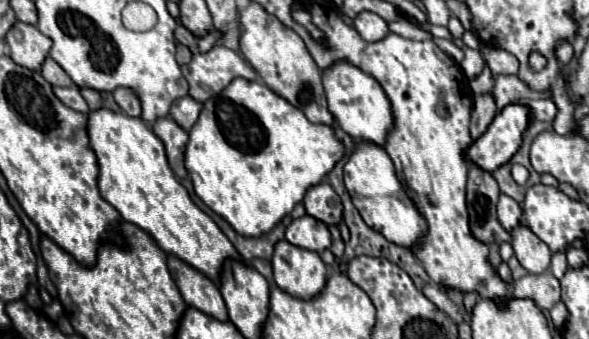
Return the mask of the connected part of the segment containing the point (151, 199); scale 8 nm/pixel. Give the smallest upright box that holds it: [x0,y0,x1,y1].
[86,107,240,279]

